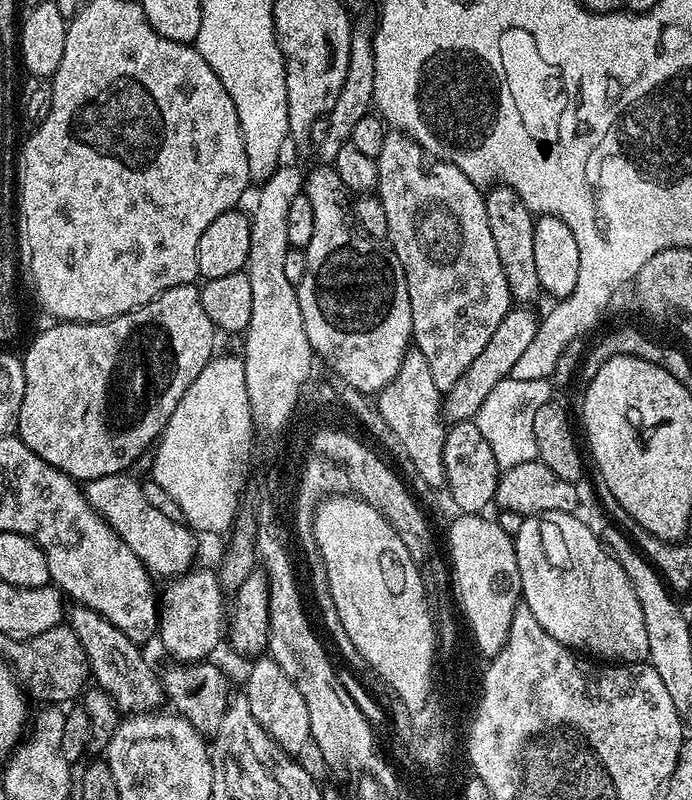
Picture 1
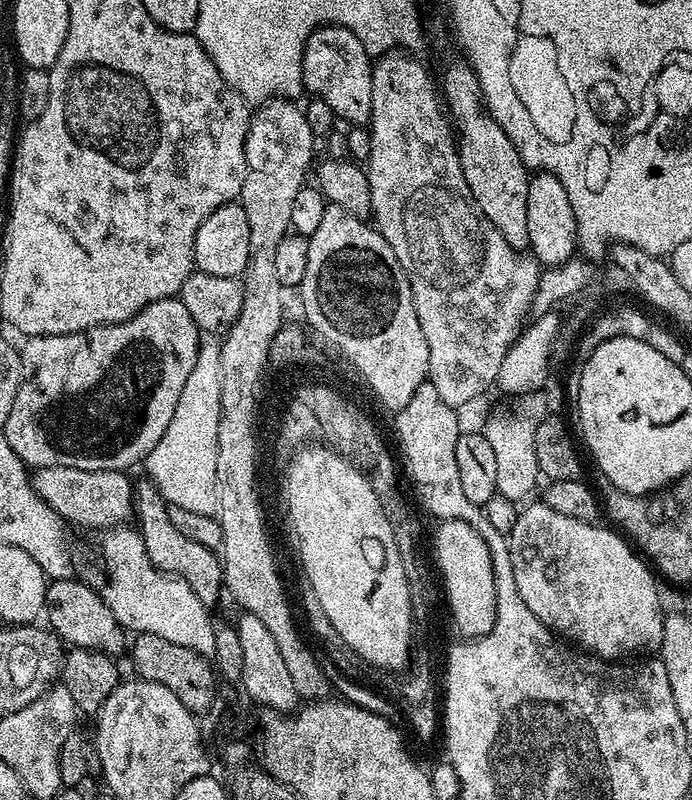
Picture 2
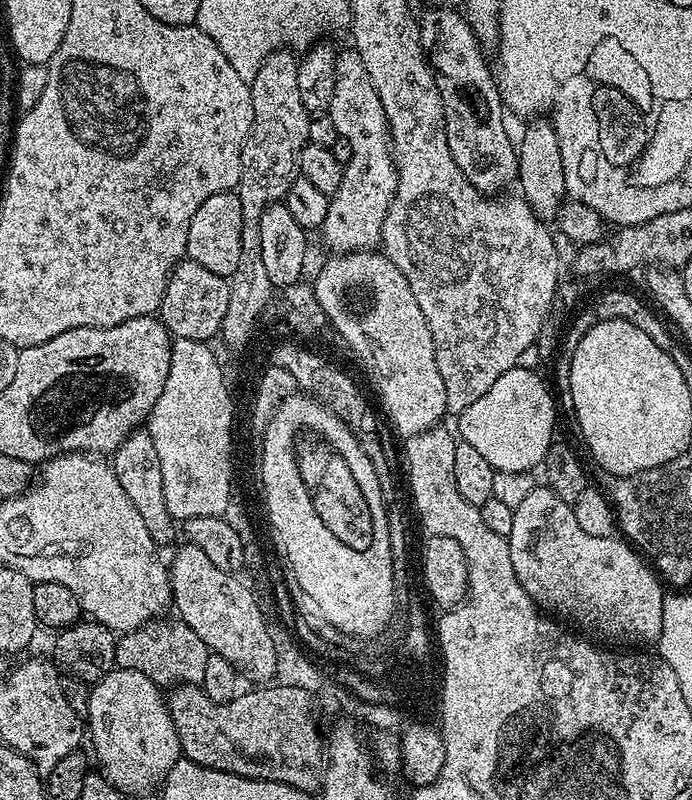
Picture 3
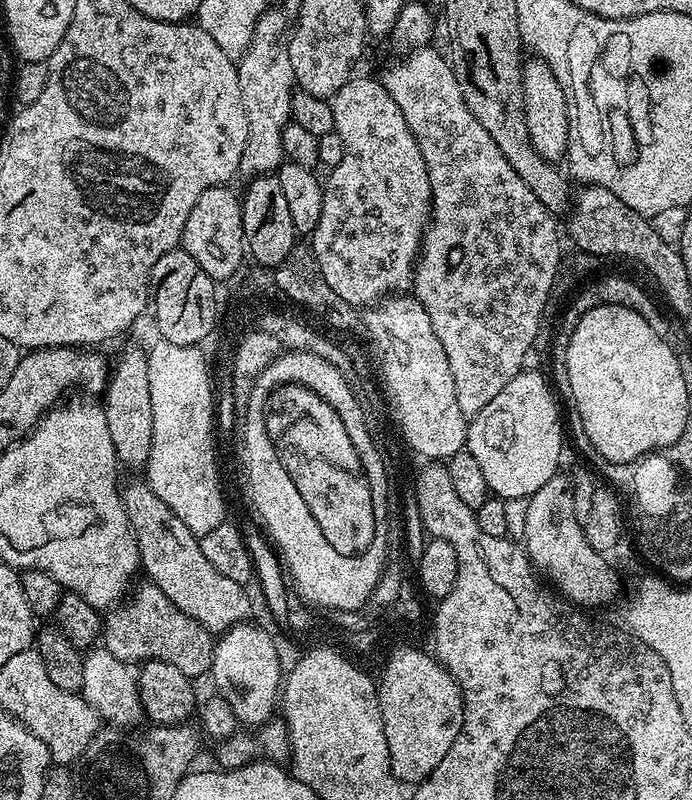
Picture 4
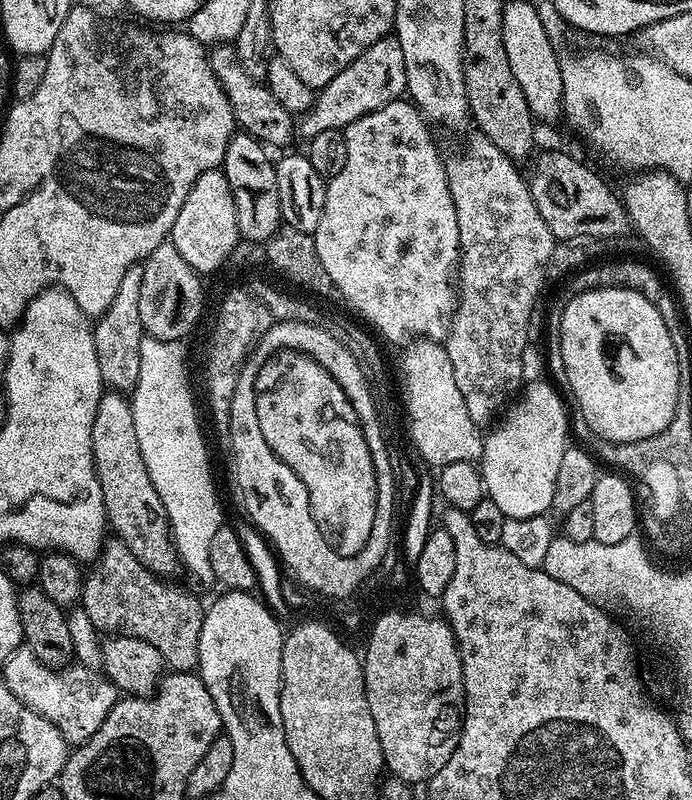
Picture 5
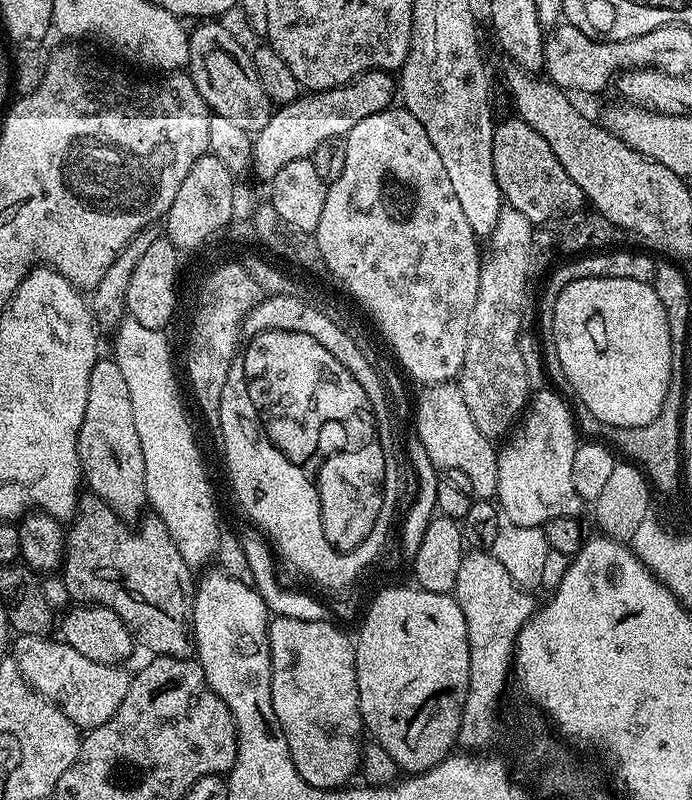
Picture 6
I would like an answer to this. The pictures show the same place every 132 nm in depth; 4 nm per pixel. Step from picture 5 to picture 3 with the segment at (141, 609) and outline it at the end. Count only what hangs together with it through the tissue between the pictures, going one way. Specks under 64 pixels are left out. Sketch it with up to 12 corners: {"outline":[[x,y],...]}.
{"outline":[[179,618],[116,641],[116,667],[161,689],[198,684],[206,642]]}

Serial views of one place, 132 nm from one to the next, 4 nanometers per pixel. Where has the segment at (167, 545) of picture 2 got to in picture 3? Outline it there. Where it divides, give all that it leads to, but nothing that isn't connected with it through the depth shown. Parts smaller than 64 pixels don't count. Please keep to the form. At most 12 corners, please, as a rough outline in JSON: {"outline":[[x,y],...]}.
{"outline":[[132,432],[110,463],[158,546],[178,536],[154,438]]}

